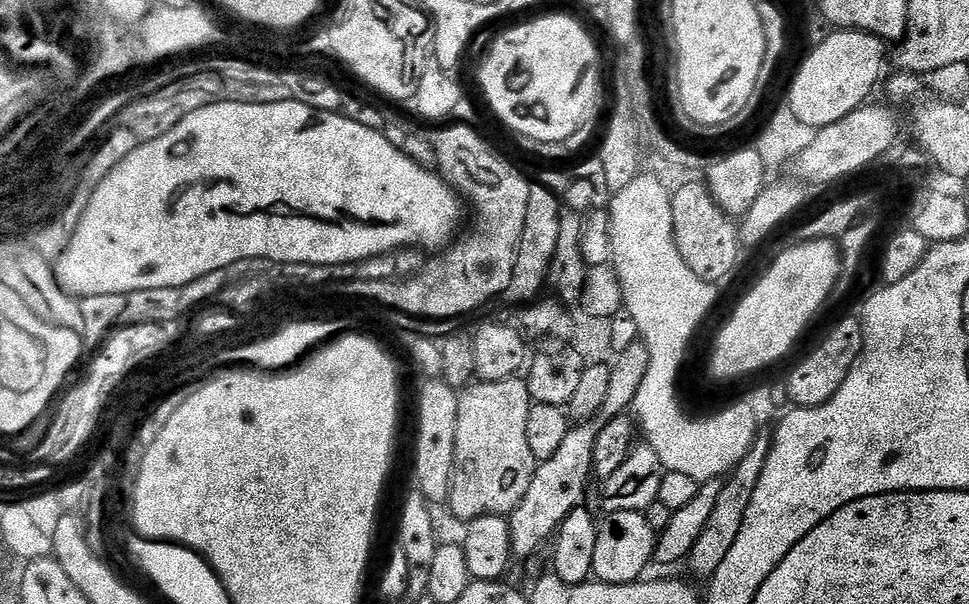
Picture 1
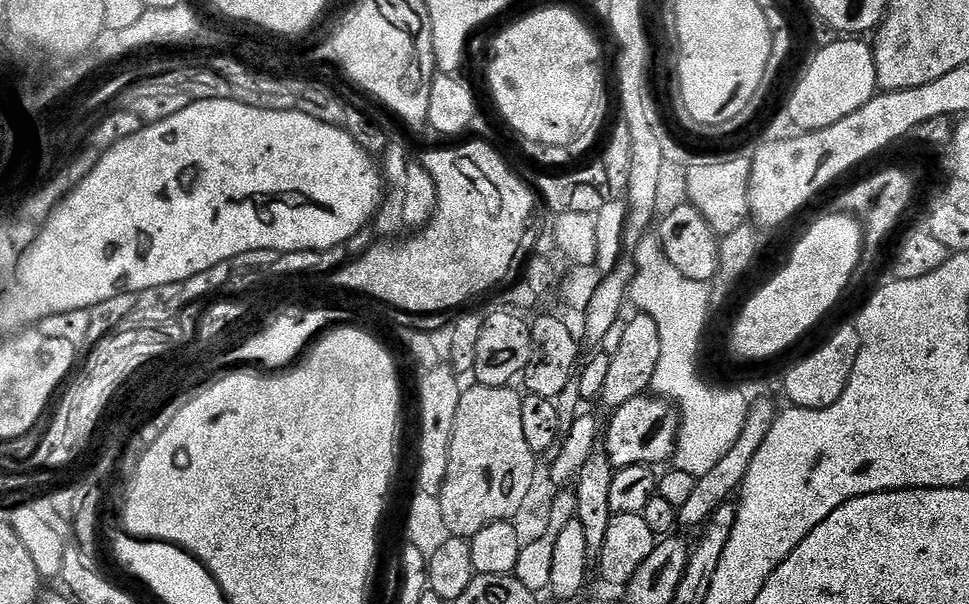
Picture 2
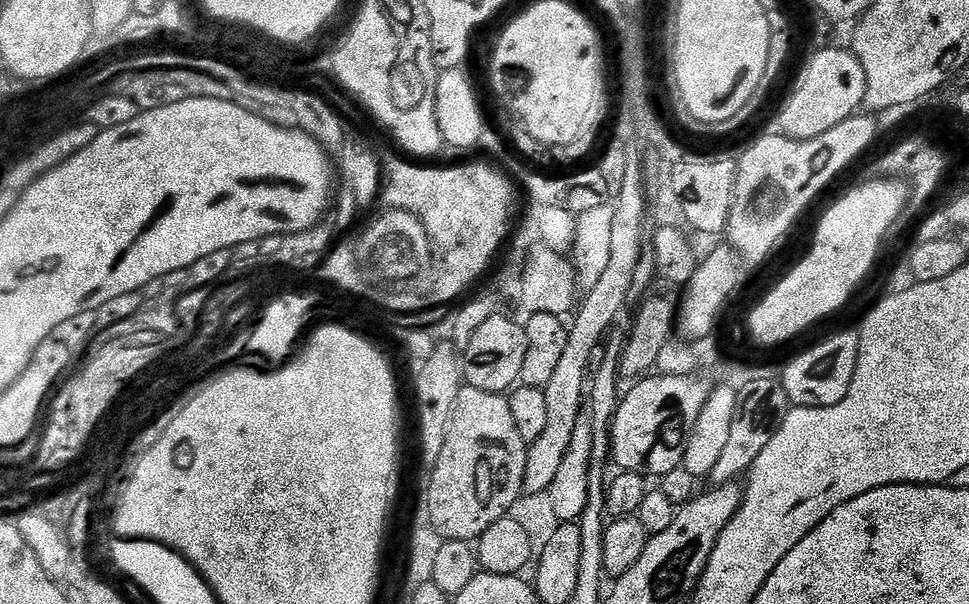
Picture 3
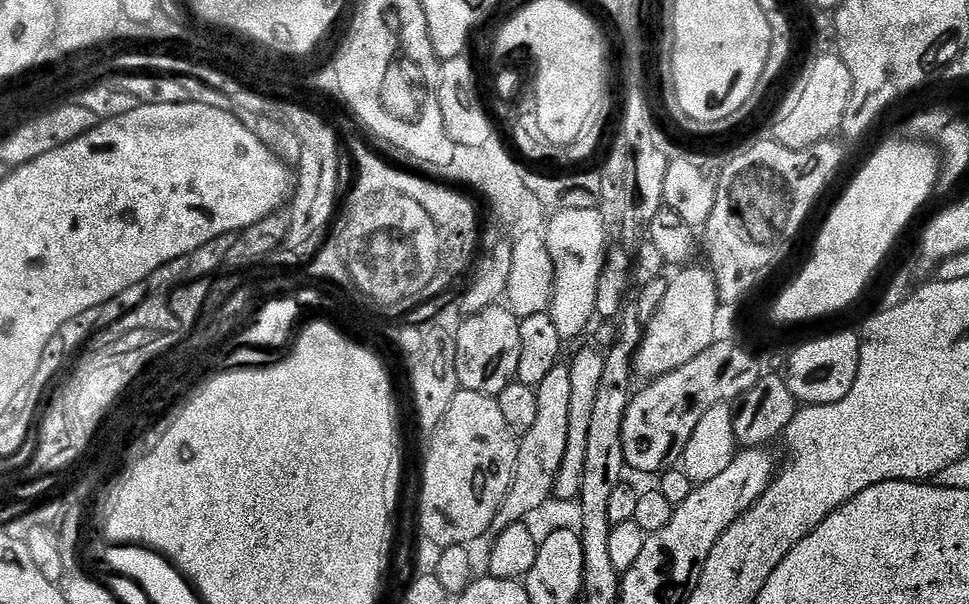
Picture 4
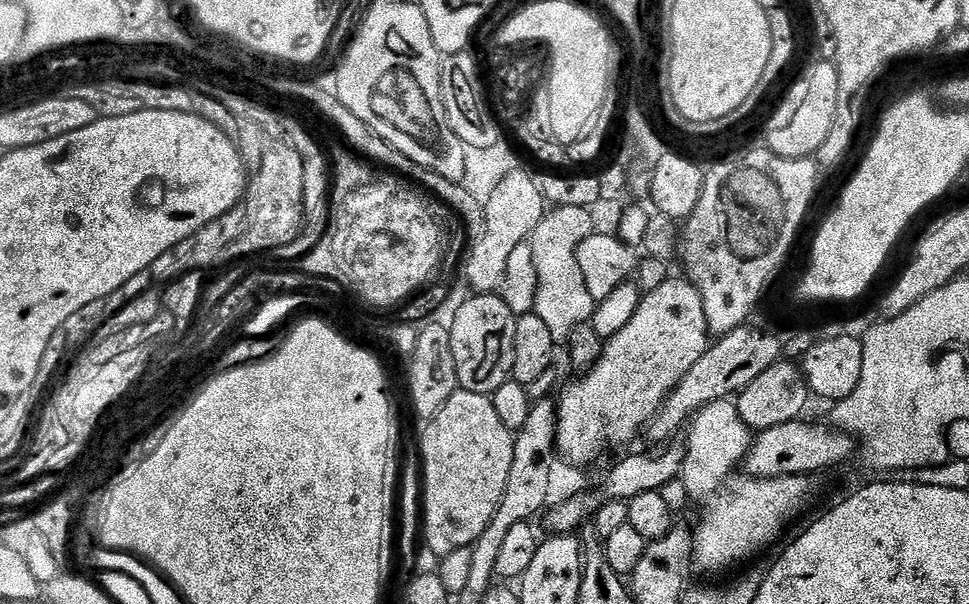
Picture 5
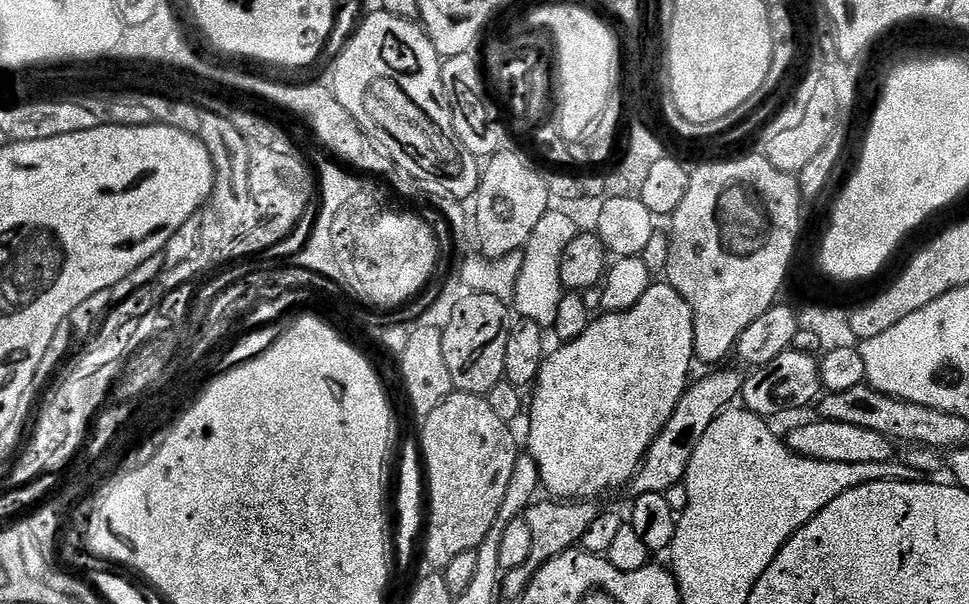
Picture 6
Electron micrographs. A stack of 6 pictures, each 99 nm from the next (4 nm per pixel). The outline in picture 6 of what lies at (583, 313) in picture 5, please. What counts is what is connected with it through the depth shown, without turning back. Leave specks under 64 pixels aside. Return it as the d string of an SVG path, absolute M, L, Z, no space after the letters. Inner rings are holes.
M548 211L542 222L534 226L534 234L530 234L528 243L522 249L522 274L518 274L518 286L514 297L514 312L517 317L536 322L543 330L553 327L558 316L559 302L566 293L564 283L560 280L560 259L564 256L566 246L577 234L577 228L569 218L552 211Z

